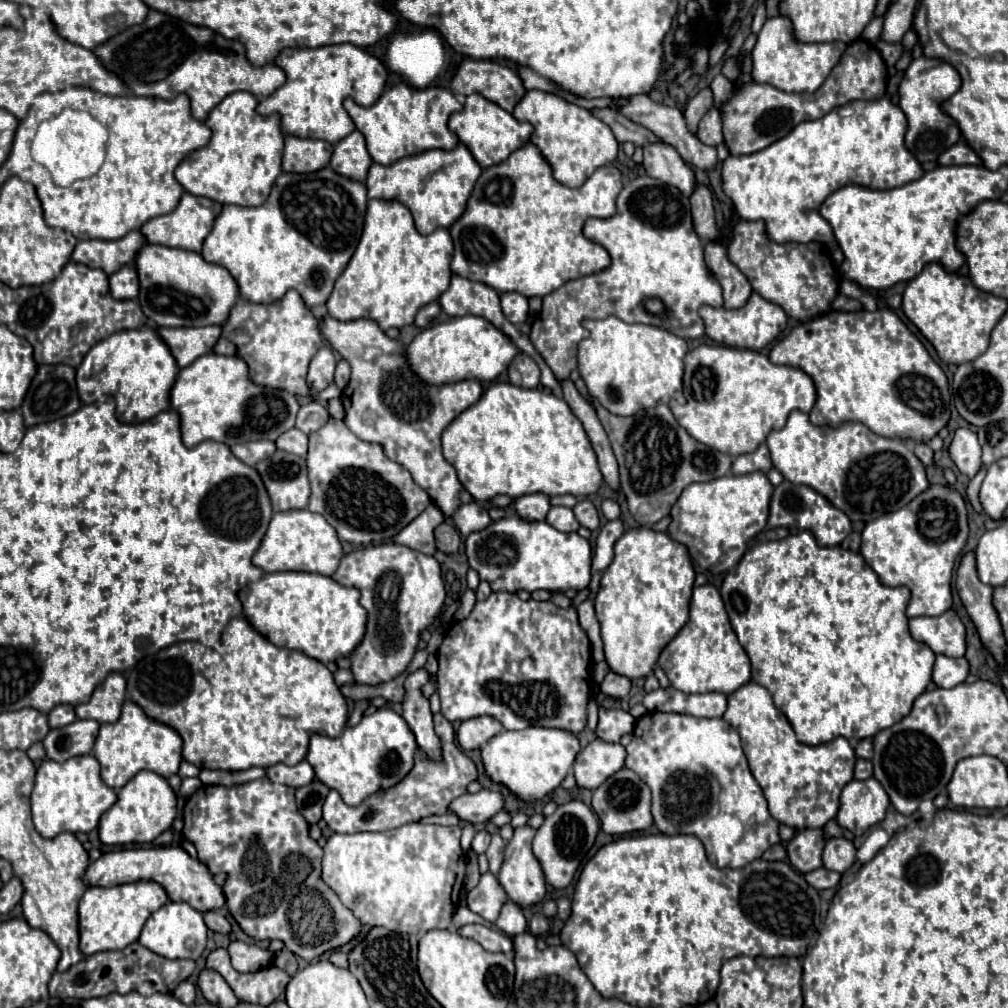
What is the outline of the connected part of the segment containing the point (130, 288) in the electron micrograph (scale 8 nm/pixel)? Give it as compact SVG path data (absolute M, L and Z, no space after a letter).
M127 264L113 276L109 276L109 286L111 292L117 300L133 300L139 294L139 278L137 278L137 268L133 264Z

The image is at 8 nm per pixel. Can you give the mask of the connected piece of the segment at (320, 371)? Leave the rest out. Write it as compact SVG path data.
M323 346L319 348L319 352L309 364L307 384L313 390L313 394L319 394L321 390L325 390L333 382L333 374L335 374L335 356L331 348Z

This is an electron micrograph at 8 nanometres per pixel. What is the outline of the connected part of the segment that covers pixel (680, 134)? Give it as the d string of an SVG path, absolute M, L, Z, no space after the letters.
M641 94L641 96L631 96L629 102L625 106L619 108L619 112L623 116L627 116L629 120L649 128L657 138L661 138L663 142L671 144L685 162L693 164L695 168L701 168L701 170L713 170L717 166L717 152L713 146L707 146L703 144L693 132L689 132L687 124L685 124L685 118L683 118L683 112L679 108L671 108L671 106L665 106L665 104L657 104L653 102L649 96Z

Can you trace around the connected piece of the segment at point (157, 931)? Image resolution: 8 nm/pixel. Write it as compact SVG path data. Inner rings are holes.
M167 902L165 906L161 906L157 912L153 912L149 916L149 920L145 922L139 942L149 948L151 952L157 952L159 956L165 958L191 958L197 960L203 950L205 950L205 942L207 942L207 926L203 922L203 914L197 912L195 908L191 908L185 902Z

